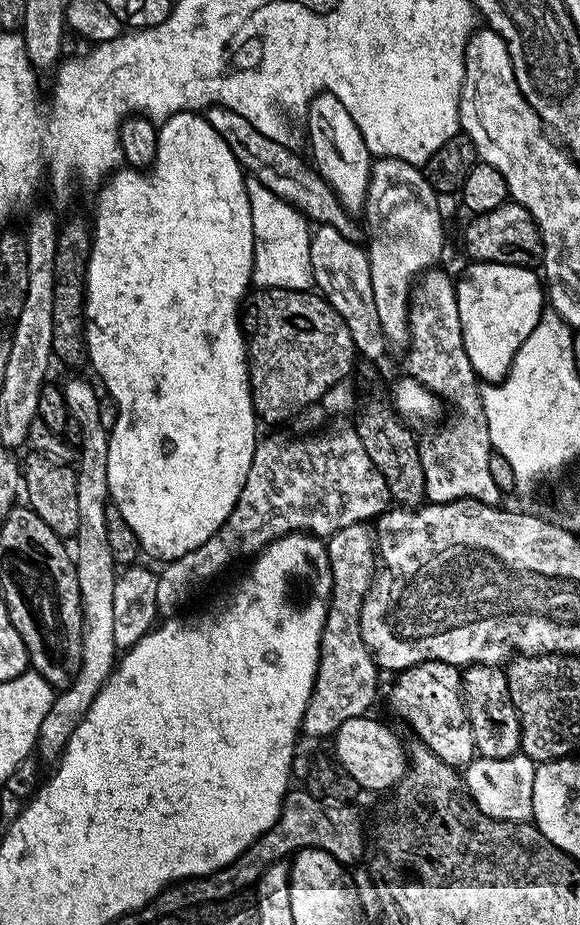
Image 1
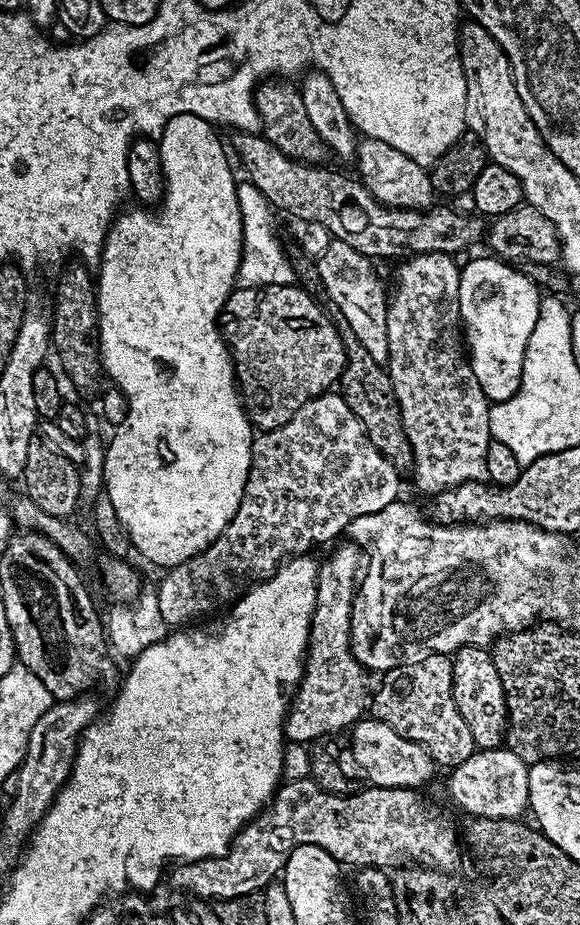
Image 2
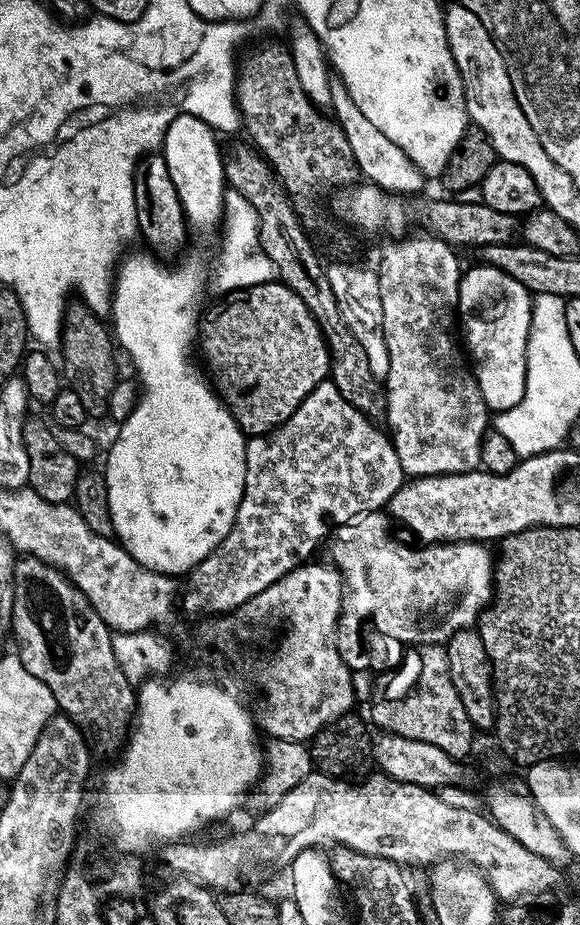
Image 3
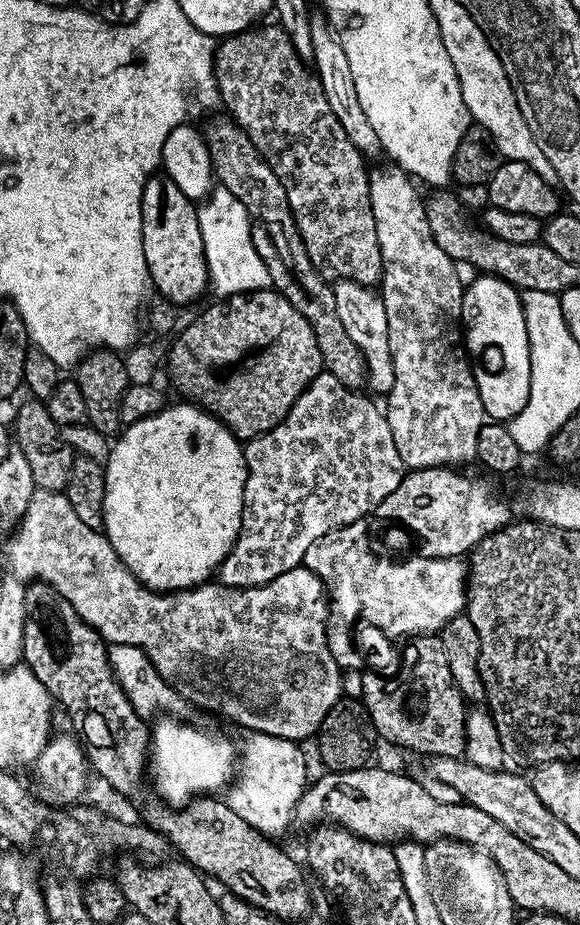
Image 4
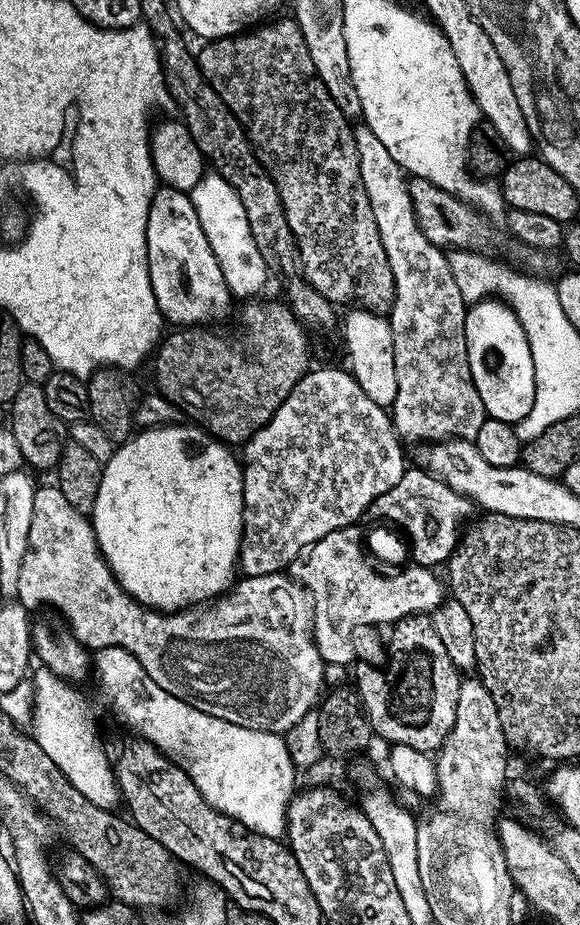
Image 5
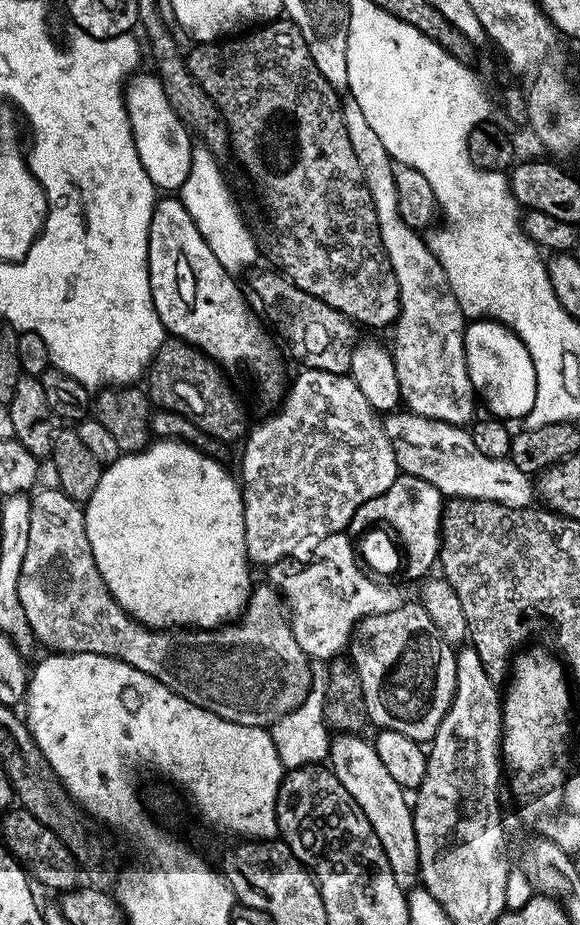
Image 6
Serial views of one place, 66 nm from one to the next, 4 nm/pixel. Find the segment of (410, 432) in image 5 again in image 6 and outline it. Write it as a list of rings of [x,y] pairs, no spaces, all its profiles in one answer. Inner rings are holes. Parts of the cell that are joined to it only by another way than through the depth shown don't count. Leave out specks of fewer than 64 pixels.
[[[355,102],[345,103],[343,109],[346,134],[350,134],[350,146],[354,146],[358,166],[362,166],[362,178],[370,190],[374,214],[378,214],[382,246],[390,258],[400,291],[400,313],[391,329],[390,351],[400,383],[403,407],[408,407],[407,411],[413,416],[425,416],[447,424],[471,425],[477,415],[478,395],[467,370],[464,349],[466,317],[450,290],[446,270],[442,270],[438,258],[434,258],[421,233],[406,226],[406,222],[402,222],[402,214],[398,214],[394,161],[386,146],[382,146],[382,138],[370,130],[366,114],[362,114]]]

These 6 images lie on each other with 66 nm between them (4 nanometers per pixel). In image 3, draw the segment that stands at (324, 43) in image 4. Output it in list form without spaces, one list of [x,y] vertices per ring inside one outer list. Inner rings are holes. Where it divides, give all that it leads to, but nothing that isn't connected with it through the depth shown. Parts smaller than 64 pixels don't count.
[[[339,78],[332,81],[330,98],[331,111],[336,111],[334,119],[346,134],[346,142],[350,142],[350,150],[354,150],[354,162],[360,168],[361,177],[367,183],[376,184],[389,193],[415,194],[414,192],[426,183],[424,173],[418,170],[418,166],[414,166],[414,162],[410,162],[410,158],[401,148],[394,146],[394,142],[386,138],[386,134],[382,134],[382,130],[378,130],[378,126],[374,126],[374,122],[366,118],[366,114],[362,114],[362,110],[358,110],[358,106],[354,106],[354,98],[350,98],[346,86]]]

